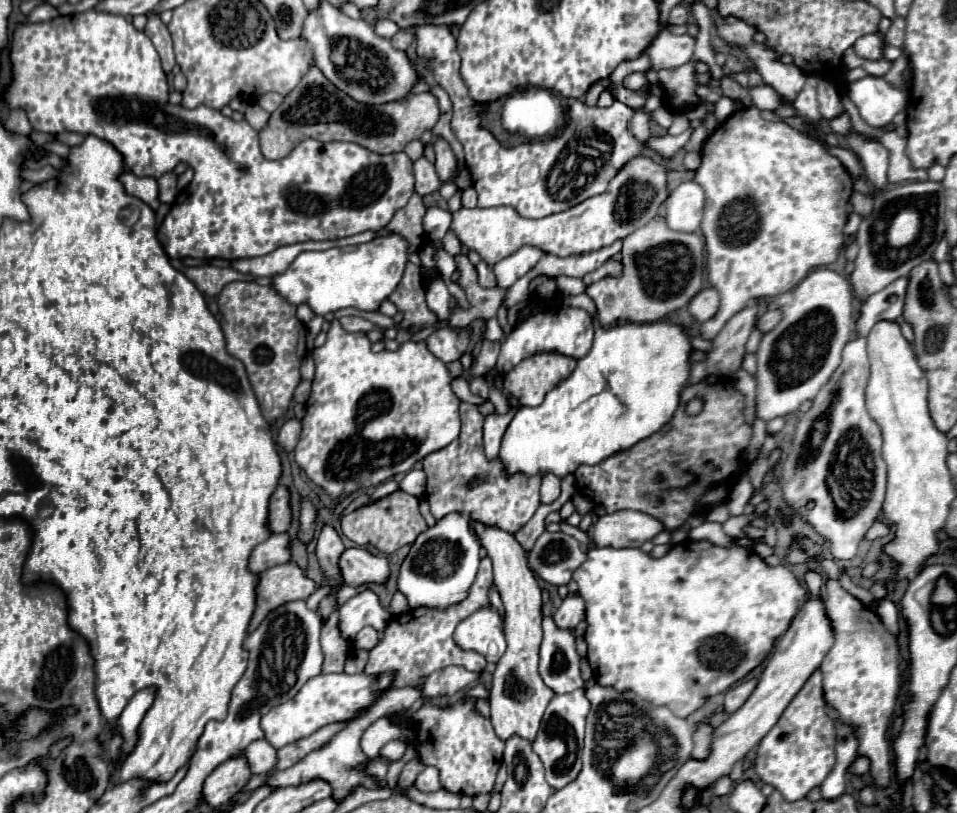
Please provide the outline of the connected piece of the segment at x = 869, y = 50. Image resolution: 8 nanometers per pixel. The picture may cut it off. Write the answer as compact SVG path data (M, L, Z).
M878 32L874 34L868 34L868 36L862 36L858 38L858 42L854 44L854 50L860 58L866 58L866 60L878 60L882 58L882 36Z

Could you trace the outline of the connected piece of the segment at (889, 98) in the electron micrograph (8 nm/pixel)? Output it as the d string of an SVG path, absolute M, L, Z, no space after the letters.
M870 74L850 84L850 100L856 104L862 120L874 128L890 124L900 110L908 108L906 90Z

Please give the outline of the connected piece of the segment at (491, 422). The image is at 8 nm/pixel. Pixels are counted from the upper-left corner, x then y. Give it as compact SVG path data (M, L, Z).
M512 406L508 414L504 414L502 418L486 418L484 422L484 448L486 448L486 454L488 458L494 458L500 450L500 444L502 444L502 436L510 424L510 420L516 416L518 412L518 406Z

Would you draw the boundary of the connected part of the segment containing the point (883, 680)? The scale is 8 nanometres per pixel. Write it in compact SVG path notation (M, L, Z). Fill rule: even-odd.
M826 580L826 616L834 630L834 646L820 664L824 698L838 712L842 724L854 730L858 756L870 760L870 774L878 786L890 780L890 742L886 740L888 720L900 692L898 644L878 614L844 590L838 580Z

